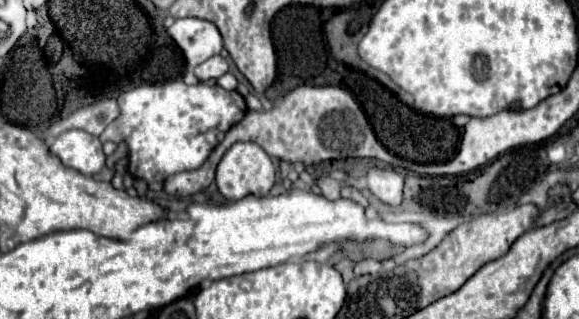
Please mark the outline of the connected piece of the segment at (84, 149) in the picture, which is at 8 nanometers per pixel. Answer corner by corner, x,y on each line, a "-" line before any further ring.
79,129
61,133
49,149
63,161
63,165
77,169
85,175
95,175
105,167
105,153
101,141
95,135

